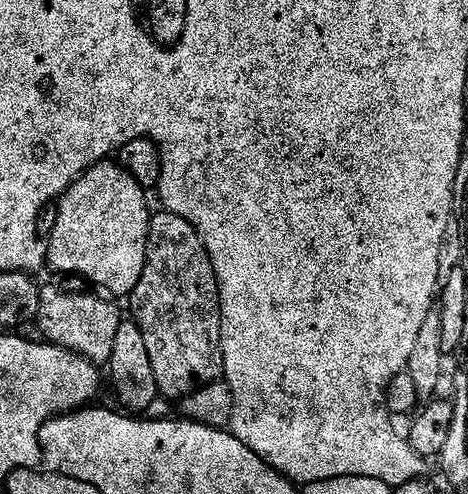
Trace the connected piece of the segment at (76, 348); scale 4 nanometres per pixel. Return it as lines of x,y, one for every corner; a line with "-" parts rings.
54,285
47,289
45,286
40,292
36,326
42,332
39,334
51,345
70,349
102,367
112,359
112,347
116,347
116,331
120,329
124,317
123,314
118,314
118,309
114,306
117,304
113,300
94,293
65,293

